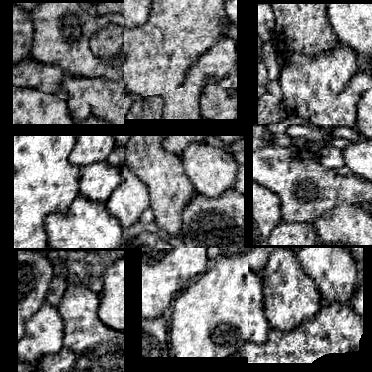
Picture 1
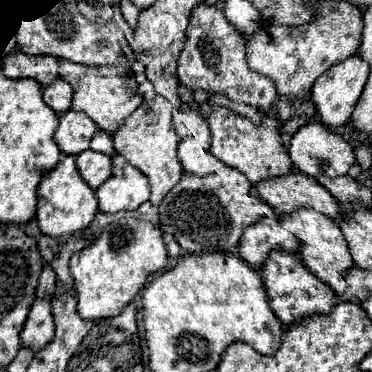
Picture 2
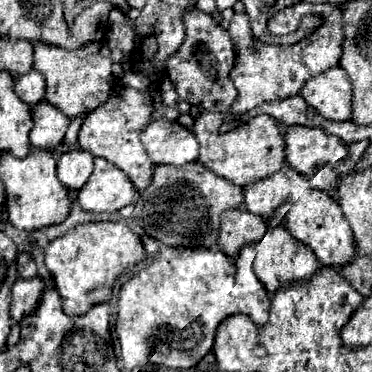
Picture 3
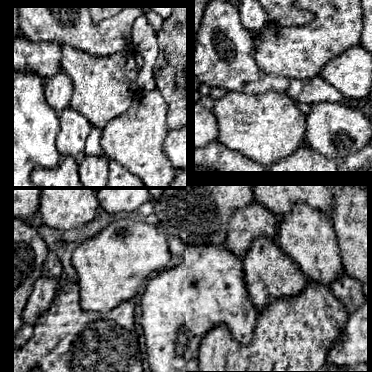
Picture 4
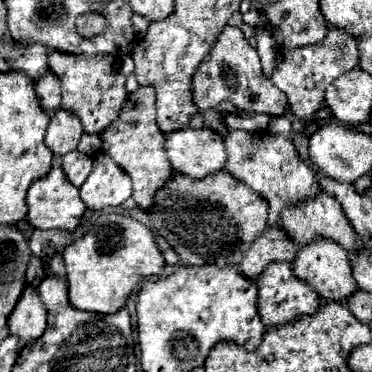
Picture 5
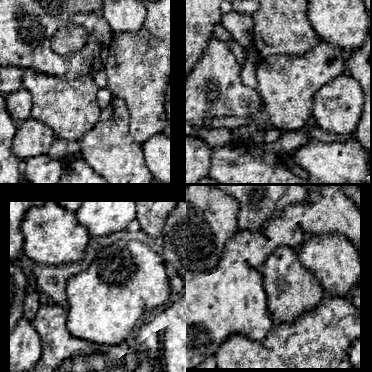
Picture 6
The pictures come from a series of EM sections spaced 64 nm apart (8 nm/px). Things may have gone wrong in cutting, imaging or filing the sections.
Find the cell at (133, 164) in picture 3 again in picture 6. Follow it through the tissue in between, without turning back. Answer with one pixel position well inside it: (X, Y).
(110, 149)

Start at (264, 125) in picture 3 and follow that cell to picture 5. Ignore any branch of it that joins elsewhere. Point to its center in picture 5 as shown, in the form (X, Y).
(273, 166)

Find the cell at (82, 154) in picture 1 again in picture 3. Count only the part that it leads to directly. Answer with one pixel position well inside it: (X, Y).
(50, 127)

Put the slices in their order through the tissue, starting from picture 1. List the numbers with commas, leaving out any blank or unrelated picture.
1, 6, 5, 2, 4, 3

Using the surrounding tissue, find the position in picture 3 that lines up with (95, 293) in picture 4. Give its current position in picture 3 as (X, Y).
(75, 300)

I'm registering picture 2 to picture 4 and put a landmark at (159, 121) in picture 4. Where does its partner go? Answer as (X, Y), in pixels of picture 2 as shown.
(166, 123)

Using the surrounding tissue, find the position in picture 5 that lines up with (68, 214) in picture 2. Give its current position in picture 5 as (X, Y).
(56, 207)

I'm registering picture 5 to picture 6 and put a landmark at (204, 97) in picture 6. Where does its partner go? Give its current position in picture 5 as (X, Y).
(225, 92)

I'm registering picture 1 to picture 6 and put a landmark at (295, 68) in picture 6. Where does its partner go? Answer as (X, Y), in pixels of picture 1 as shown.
(311, 64)

